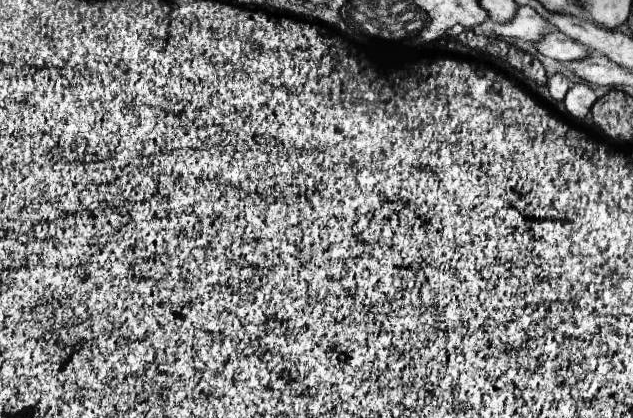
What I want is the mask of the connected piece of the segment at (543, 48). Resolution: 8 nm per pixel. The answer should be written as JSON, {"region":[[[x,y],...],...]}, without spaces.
{"region":[[[551,29],[551,33],[535,41],[535,49],[541,55],[557,61],[577,61],[579,57],[587,57],[587,49],[583,49],[583,45],[571,41],[569,37],[563,37],[563,33],[557,29]]]}

